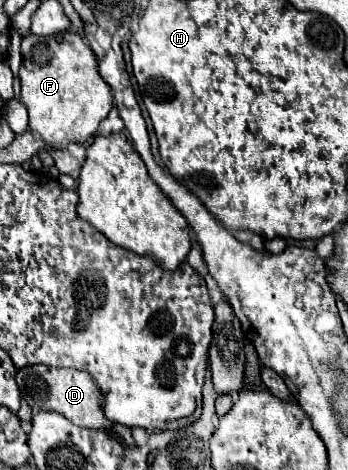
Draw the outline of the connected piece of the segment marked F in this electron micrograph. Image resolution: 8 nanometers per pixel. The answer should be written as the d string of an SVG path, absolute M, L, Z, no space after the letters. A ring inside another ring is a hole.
M28 33L22 37L20 53L20 101L28 109L30 131L40 135L52 149L66 149L70 143L84 143L88 137L94 137L100 121L106 119L112 109L112 93L100 77L96 57L84 37L66 33L60 35L60 39L44 39Z

